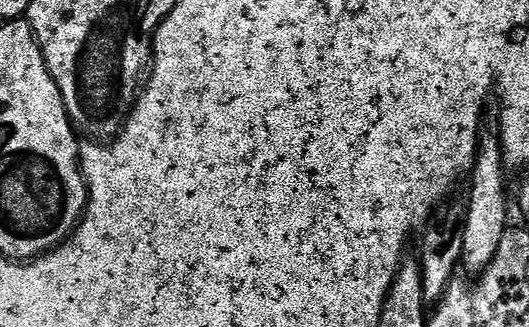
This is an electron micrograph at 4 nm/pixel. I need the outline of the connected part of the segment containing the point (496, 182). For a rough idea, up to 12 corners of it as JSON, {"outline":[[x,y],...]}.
{"outline":[[483,134],[464,203],[461,264],[477,277],[508,230],[499,136]]}

